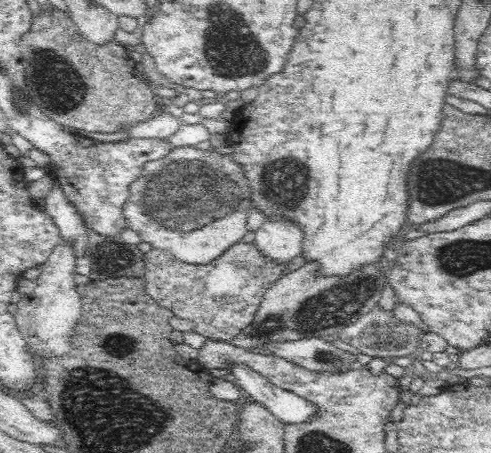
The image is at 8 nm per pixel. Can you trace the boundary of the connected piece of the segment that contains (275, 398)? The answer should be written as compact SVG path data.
M233 365L231 373L237 378L238 387L243 388L247 396L265 408L283 427L301 426L320 415L319 407L295 393L278 388L244 365Z

